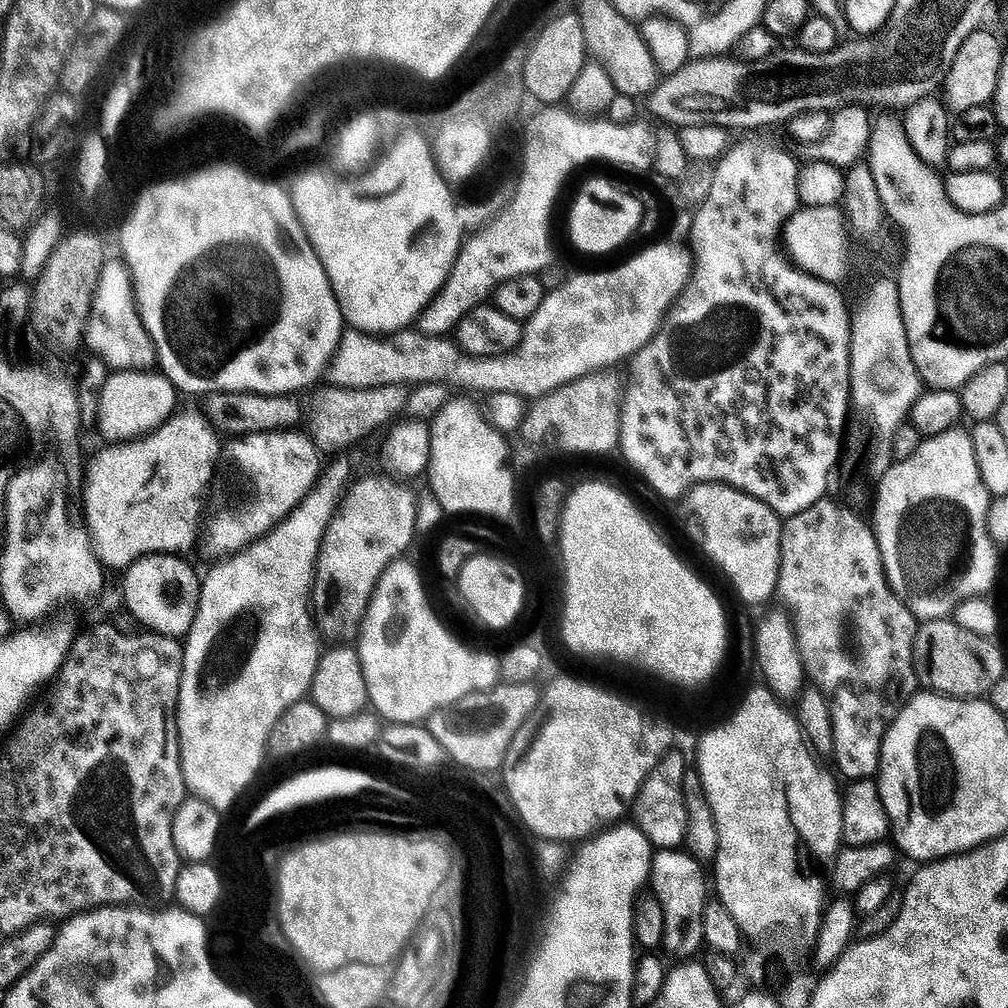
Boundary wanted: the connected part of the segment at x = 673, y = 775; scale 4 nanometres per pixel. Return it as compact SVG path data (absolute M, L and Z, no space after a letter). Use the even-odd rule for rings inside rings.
M673 750L652 771L639 795L636 796L634 824L648 839L648 843L652 845L653 849L680 850L685 847L688 838L688 807L684 793L684 779L689 770L689 761L687 764L683 754L679 750Z

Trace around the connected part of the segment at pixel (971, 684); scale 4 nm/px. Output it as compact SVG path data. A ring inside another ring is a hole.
M952 618L921 623L916 629L912 655L915 679L920 679L927 691L937 692L939 696L952 696L956 700L987 697L1006 676L1004 656L995 642L995 639L963 629Z

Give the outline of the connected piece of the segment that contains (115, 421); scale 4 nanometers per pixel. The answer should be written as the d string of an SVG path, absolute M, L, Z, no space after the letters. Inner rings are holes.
M113 371L100 392L98 429L108 442L141 439L172 419L177 411L176 397L177 388L159 371Z

